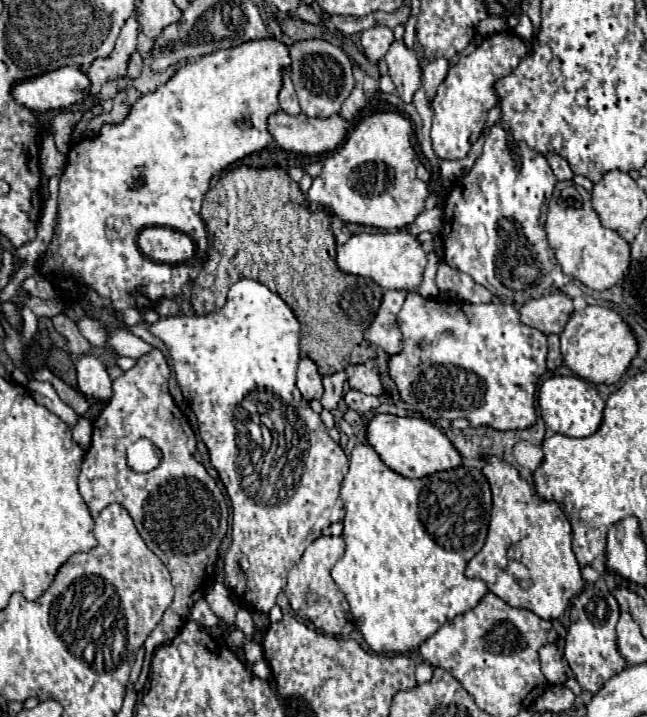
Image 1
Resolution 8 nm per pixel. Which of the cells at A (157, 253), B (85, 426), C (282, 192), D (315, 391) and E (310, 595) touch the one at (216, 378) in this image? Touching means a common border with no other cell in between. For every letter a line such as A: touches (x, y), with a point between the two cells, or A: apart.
A: apart
B: apart
C: touches (272, 291)
D: touches (295, 382)
E: touches (298, 562)

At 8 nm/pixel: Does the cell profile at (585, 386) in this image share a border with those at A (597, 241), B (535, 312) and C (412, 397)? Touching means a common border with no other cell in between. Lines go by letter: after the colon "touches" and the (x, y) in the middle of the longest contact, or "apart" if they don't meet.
A: apart
B: apart
C: touches (536, 399)

